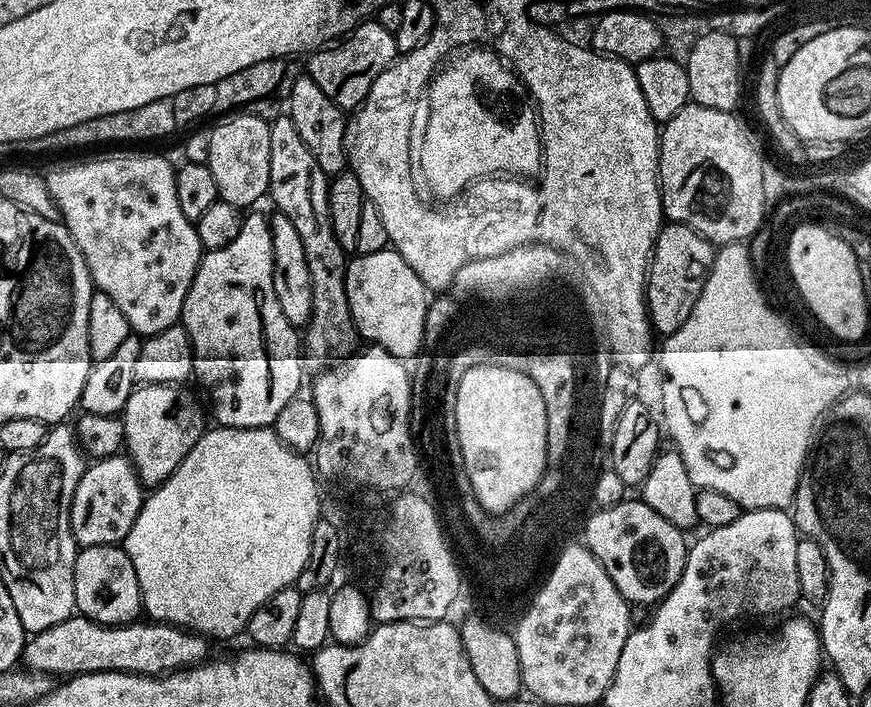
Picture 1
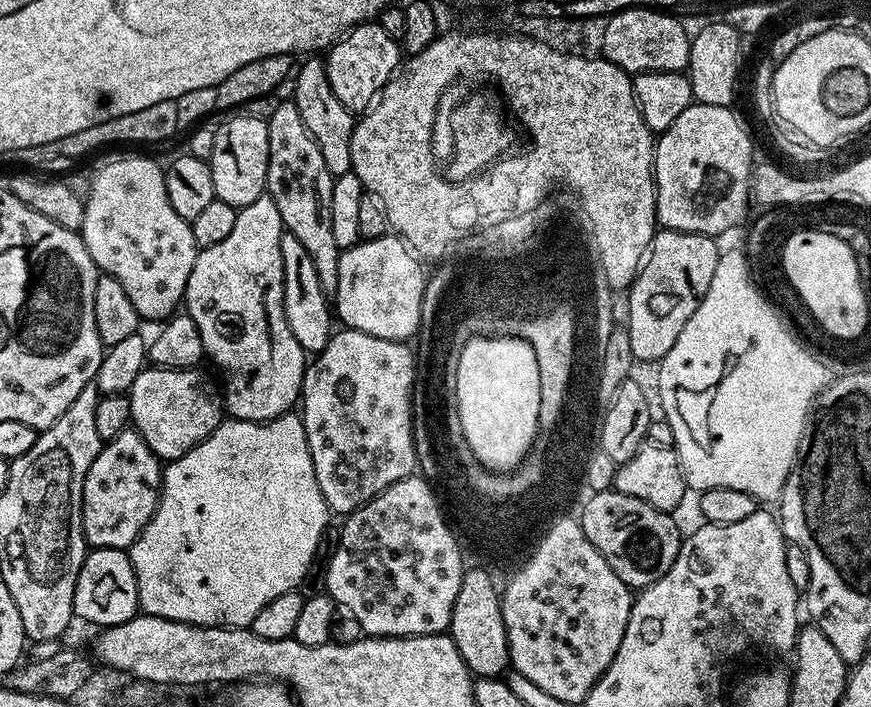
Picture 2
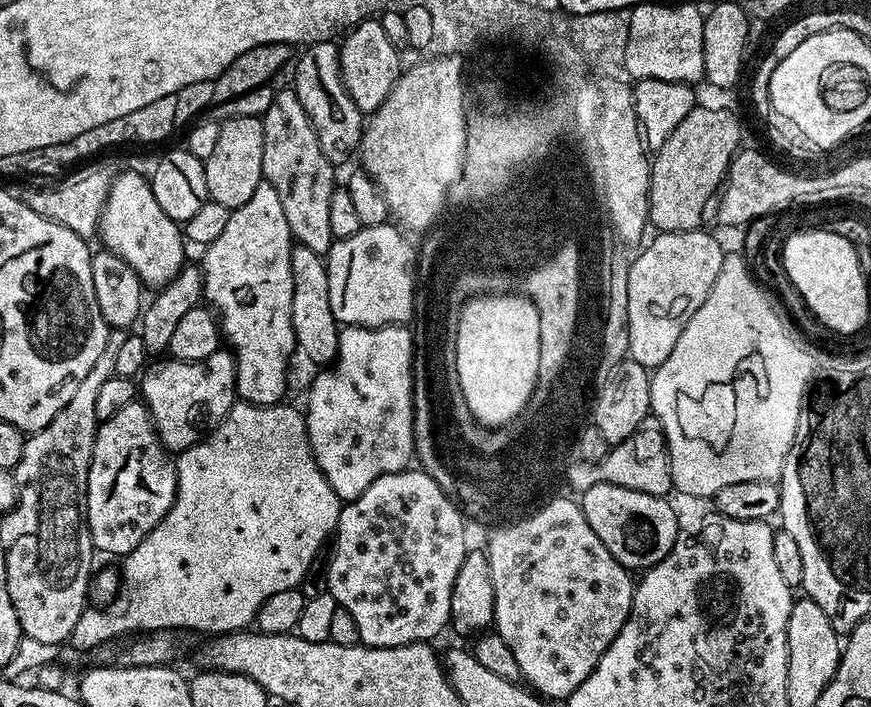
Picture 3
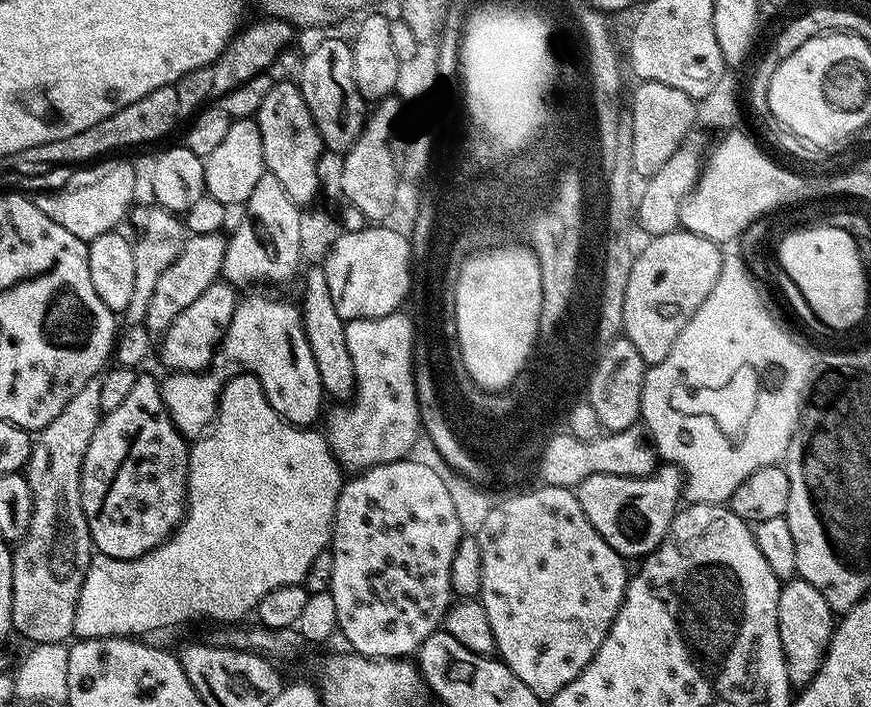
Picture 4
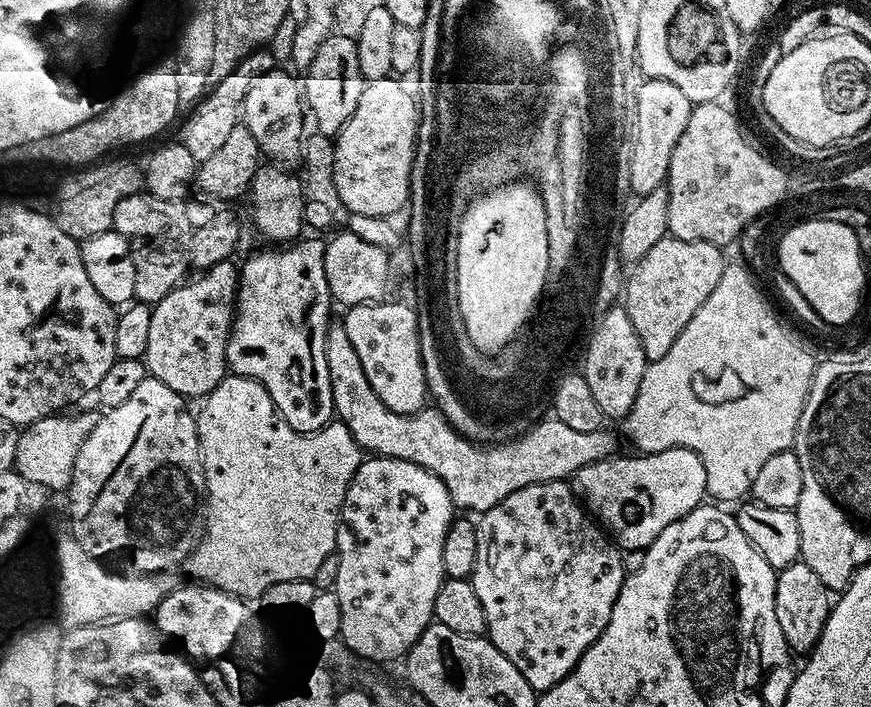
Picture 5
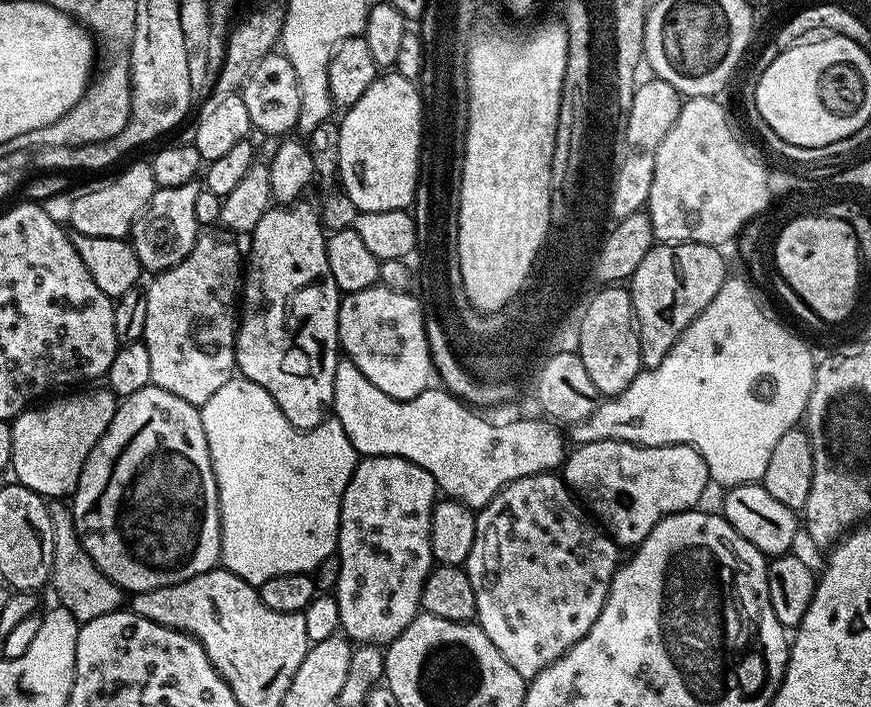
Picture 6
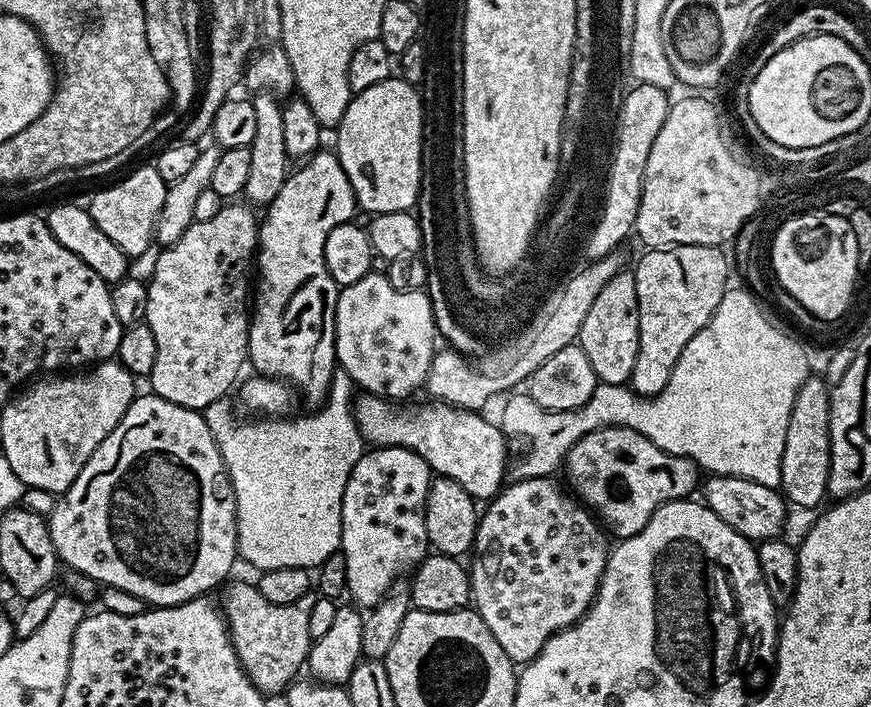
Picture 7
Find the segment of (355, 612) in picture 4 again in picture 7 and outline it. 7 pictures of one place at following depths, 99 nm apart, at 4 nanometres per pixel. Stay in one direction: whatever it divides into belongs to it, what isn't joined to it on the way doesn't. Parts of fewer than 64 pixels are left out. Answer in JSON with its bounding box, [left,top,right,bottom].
[340,448,433,610]

